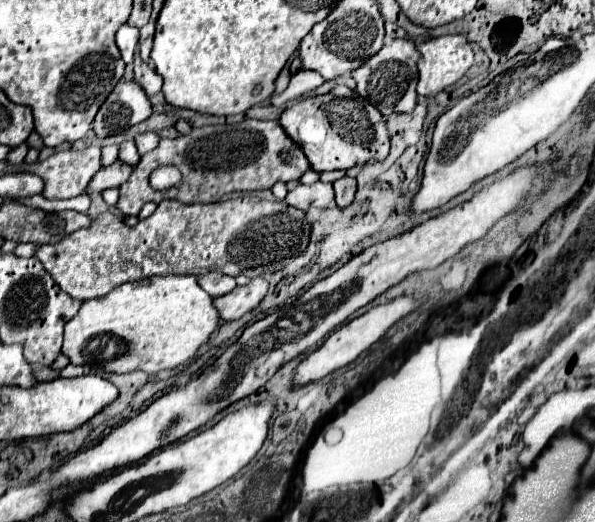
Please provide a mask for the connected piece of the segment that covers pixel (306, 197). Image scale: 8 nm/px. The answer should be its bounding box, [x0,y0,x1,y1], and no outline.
[286,183,334,211]

